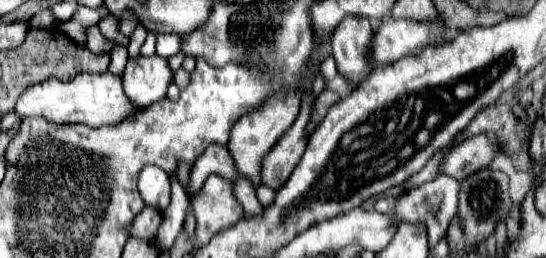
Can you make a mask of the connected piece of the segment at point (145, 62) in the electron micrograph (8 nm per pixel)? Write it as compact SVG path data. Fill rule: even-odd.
M159 55L153 57L129 57L125 71L121 73L123 89L129 101L147 107L165 97L173 73L167 61Z

